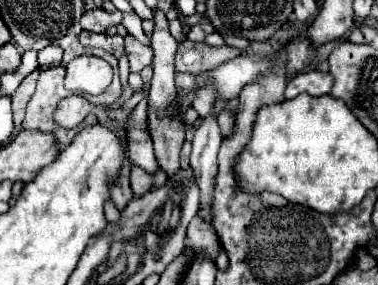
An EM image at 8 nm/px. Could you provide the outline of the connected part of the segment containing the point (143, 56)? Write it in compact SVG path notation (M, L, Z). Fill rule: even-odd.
M126 35L126 53L128 53L132 73L140 73L144 67L152 65L152 61L154 61L152 45L142 45L132 35Z

